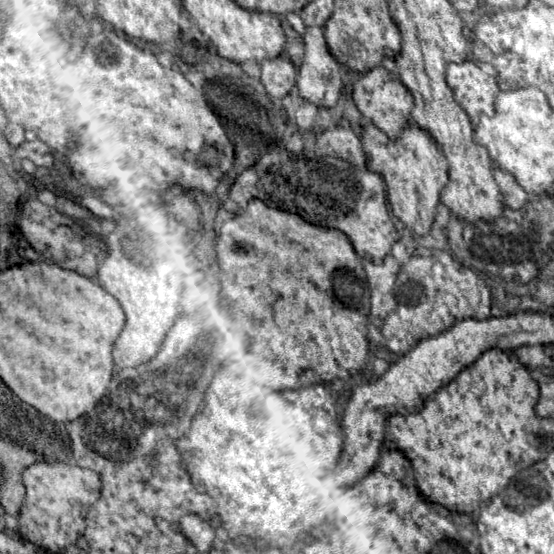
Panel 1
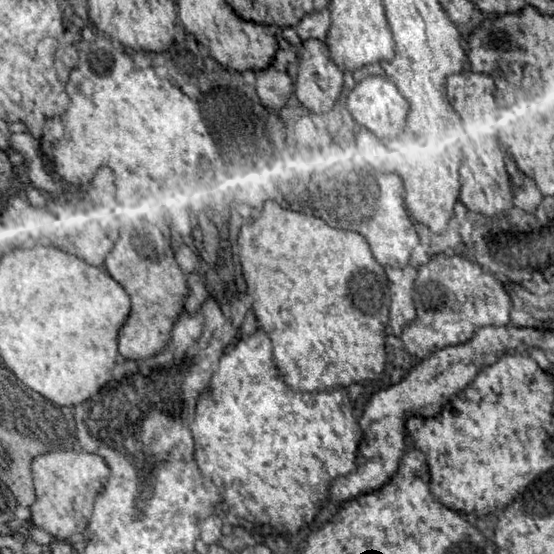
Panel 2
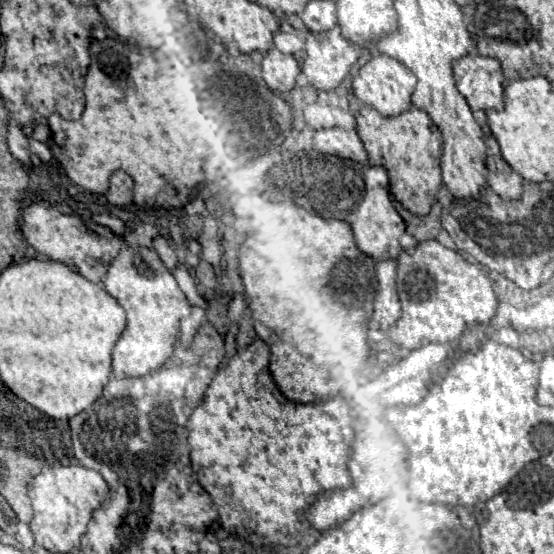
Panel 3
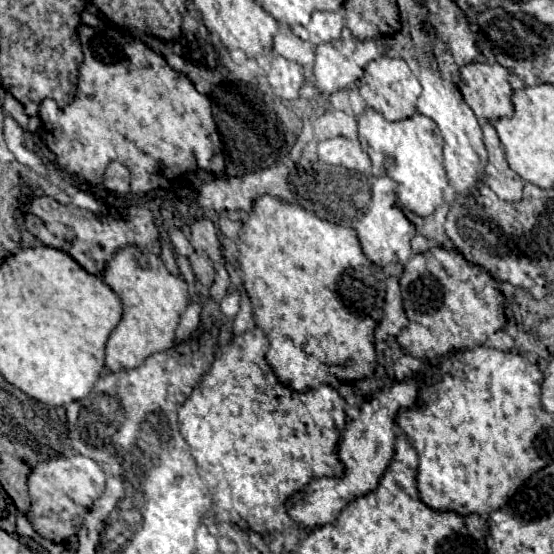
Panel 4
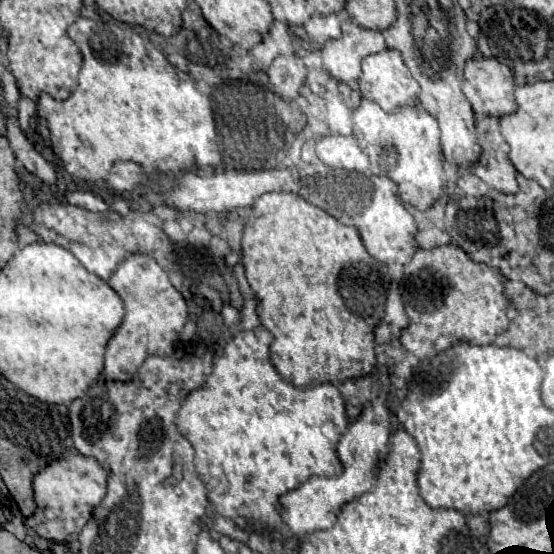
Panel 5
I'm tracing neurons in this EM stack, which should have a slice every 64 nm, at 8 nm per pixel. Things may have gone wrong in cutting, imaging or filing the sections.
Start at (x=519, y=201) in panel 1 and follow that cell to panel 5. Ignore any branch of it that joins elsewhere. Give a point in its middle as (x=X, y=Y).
(x=495, y=170)

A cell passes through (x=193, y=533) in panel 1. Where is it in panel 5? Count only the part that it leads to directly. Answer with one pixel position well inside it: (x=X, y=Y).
(x=208, y=548)

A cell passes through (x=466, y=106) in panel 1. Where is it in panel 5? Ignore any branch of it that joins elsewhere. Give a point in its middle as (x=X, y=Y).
(x=489, y=85)

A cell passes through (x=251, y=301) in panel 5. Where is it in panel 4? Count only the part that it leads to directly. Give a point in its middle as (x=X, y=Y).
(x=244, y=322)

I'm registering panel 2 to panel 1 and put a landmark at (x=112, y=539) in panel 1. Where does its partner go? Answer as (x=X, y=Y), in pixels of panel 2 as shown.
(x=116, y=525)

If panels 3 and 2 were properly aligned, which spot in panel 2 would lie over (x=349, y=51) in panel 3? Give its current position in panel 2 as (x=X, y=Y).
(x=343, y=66)

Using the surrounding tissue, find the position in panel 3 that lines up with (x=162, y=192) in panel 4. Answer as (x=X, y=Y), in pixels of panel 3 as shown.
(x=167, y=203)

